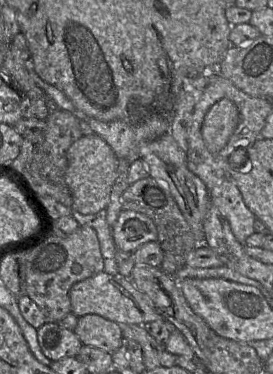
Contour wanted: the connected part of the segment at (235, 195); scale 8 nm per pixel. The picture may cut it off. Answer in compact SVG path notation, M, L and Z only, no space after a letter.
M187 162L188 169L205 184L210 202L228 221L237 241L245 247L246 239L254 234L256 217L245 205L241 193L231 178L218 177L208 165Z

